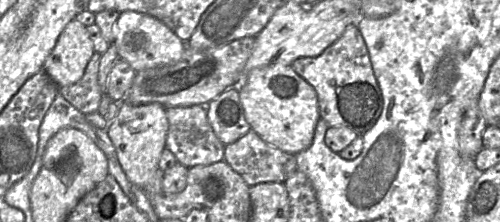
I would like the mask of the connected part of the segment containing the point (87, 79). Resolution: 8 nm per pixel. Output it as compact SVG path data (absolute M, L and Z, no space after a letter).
M94 52L82 78L72 85L59 87L63 97L84 115L97 112L103 96L98 83L101 56Z

